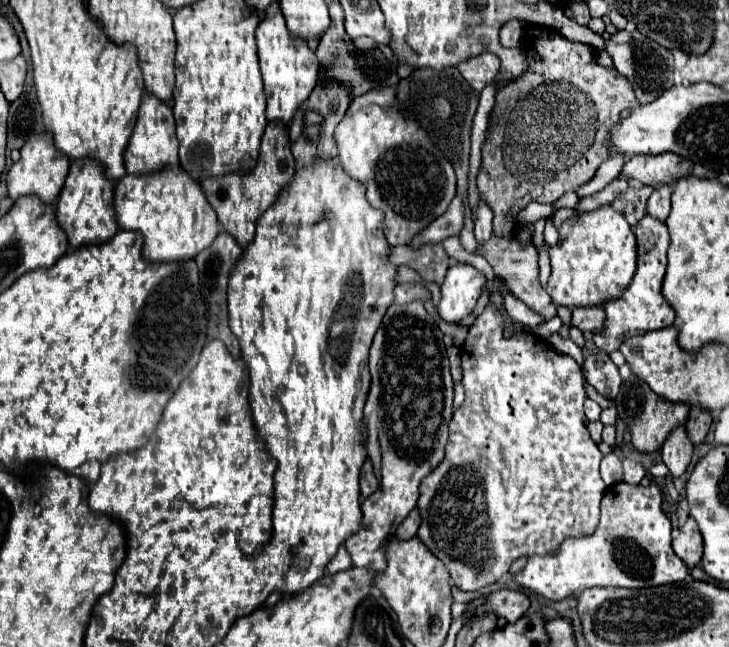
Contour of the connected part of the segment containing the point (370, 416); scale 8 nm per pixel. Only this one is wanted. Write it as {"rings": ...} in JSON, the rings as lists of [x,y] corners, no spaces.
{"rings":[[[412,301],[406,305],[392,303],[374,335],[370,347],[370,393],[364,407],[366,425],[366,451],[374,461],[374,471],[380,475],[380,489],[372,493],[362,503],[362,525],[344,545],[352,555],[356,567],[366,567],[372,573],[384,571],[384,553],[376,553],[388,541],[388,537],[398,529],[400,521],[416,507],[420,481],[432,473],[444,459],[444,447],[448,439],[448,425],[452,419],[452,375],[446,355],[446,345],[442,343],[442,333],[434,319],[426,313],[422,301]]]}

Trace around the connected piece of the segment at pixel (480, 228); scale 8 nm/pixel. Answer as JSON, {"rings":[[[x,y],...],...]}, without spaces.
{"rings":[[[480,201],[478,219],[474,225],[474,235],[476,235],[476,241],[480,243],[480,247],[492,237],[492,211],[488,209],[488,205],[484,201]]]}

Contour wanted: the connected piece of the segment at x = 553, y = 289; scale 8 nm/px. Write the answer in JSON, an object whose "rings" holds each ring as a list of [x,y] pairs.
{"rings":[[[604,205],[596,211],[582,213],[560,227],[560,241],[554,247],[550,247],[550,263],[552,263],[552,275],[548,279],[546,291],[556,305],[564,305],[564,307],[602,305],[608,299],[620,297],[634,277],[634,271],[636,271],[634,231],[624,219],[624,215],[614,211],[612,205]]]}

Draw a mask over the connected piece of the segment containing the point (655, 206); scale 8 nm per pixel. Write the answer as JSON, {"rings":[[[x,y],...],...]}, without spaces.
{"rings":[[[660,185],[654,189],[654,193],[648,199],[648,215],[658,219],[658,221],[666,221],[668,213],[670,213],[670,193],[672,189],[668,185]]]}

